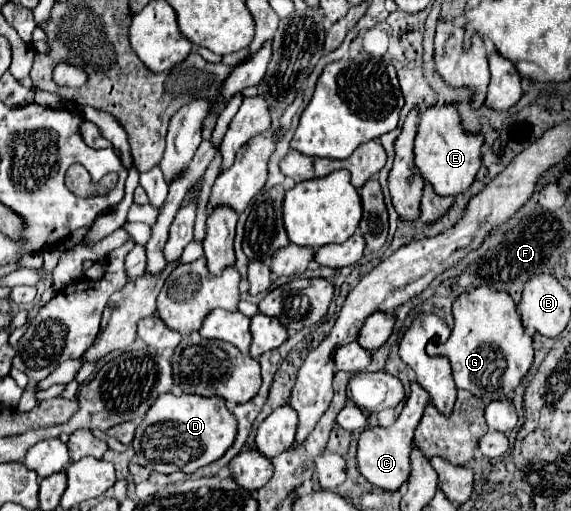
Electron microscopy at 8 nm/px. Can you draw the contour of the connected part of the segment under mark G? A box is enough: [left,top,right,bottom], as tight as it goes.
[426,285,534,403]

